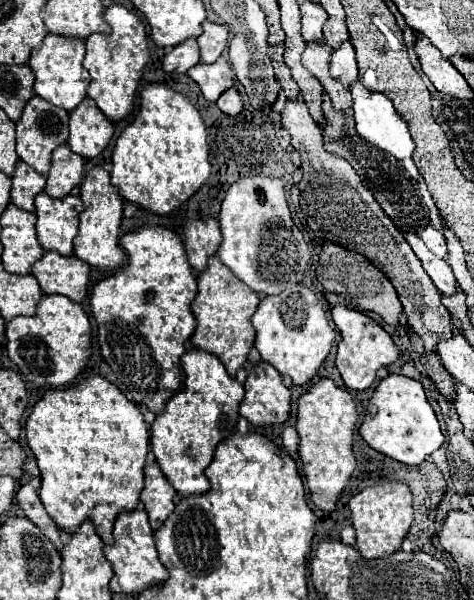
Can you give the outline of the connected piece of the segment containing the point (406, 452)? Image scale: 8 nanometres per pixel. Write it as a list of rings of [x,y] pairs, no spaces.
[[[387,375],[375,389],[371,405],[377,407],[377,415],[365,415],[361,423],[361,437],[369,447],[375,451],[403,463],[409,467],[415,467],[423,463],[433,451],[437,451],[445,437],[439,429],[439,421],[433,413],[433,407],[429,405],[423,385],[405,377],[405,375]]]

